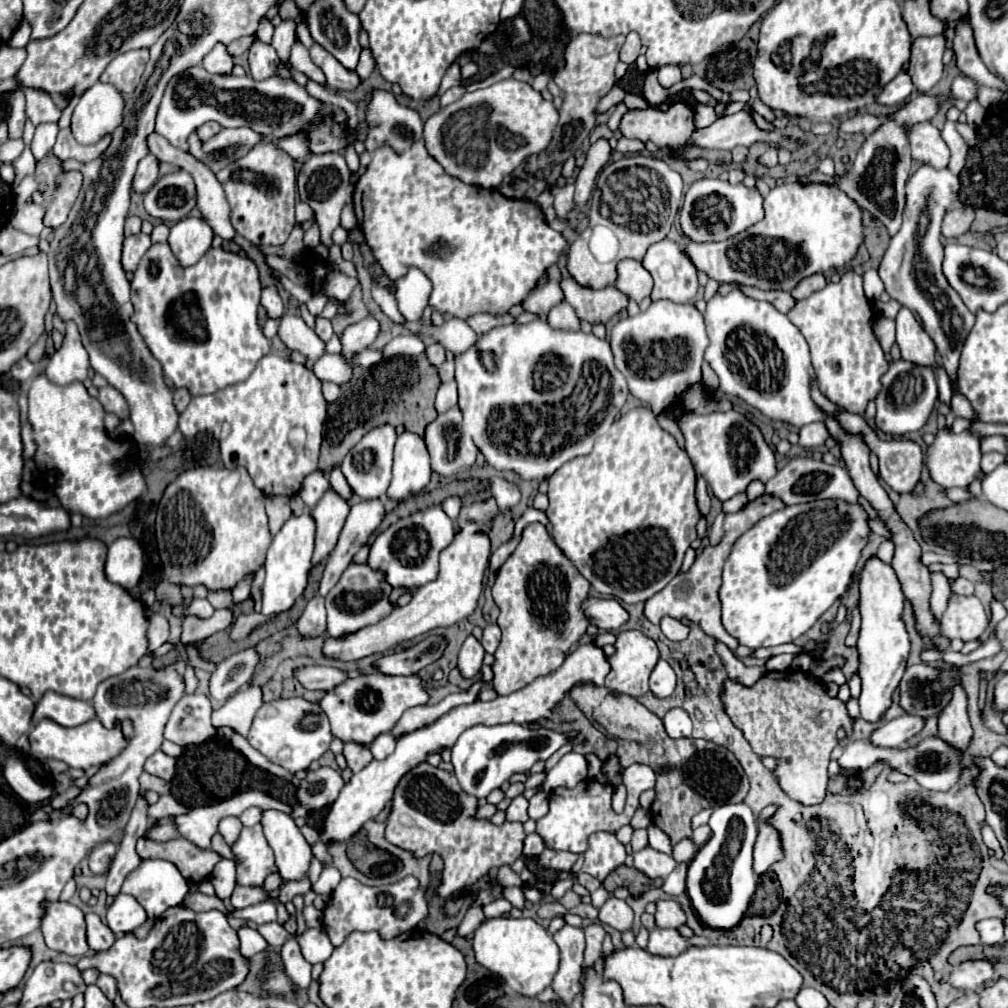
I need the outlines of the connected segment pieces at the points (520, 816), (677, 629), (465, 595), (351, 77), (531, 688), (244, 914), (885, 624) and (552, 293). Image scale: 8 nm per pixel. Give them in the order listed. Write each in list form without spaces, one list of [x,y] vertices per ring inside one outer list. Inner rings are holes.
[[[523,796],[513,798],[511,806],[507,808],[507,820],[509,820],[509,822],[527,822],[527,820],[529,820],[527,808],[529,808],[529,802],[527,802]]]
[[[665,616],[661,620],[661,630],[669,640],[685,640],[689,636],[689,626],[683,624],[681,620],[675,620],[669,616]]]
[[[493,496],[473,500],[473,502],[463,502],[461,514],[455,520],[457,532],[451,544],[441,552],[441,570],[437,580],[421,586],[413,594],[413,600],[407,606],[403,608],[397,606],[391,612],[391,616],[379,620],[379,624],[361,628],[359,632],[351,632],[351,636],[339,636],[339,640],[335,640],[333,636],[325,636],[325,642],[321,648],[323,656],[331,660],[339,660],[339,662],[355,662],[365,656],[395,650],[401,642],[413,640],[415,636],[421,636],[433,628],[451,626],[467,618],[475,610],[479,594],[483,590],[483,576],[485,576],[485,568],[491,554],[489,536],[491,536],[493,520],[497,514],[499,514],[499,508]]]
[[[313,44],[309,52],[311,52],[311,60],[325,72],[327,84],[331,88],[335,88],[335,90],[355,90],[355,88],[359,88],[361,80],[359,80],[357,72],[343,68],[343,64],[339,64],[339,60],[335,60],[335,56],[331,56],[331,52],[321,48],[319,44]]]
[[[585,642],[585,644],[577,646],[565,658],[561,668],[557,668],[555,672],[551,672],[547,676],[541,676],[541,678],[533,680],[529,686],[521,688],[519,692],[513,692],[509,696],[497,696],[491,702],[475,700],[475,702],[465,704],[465,706],[457,706],[451,712],[443,714],[437,722],[433,722],[433,726],[425,726],[425,728],[419,728],[411,734],[401,736],[399,742],[397,742],[397,748],[391,756],[387,756],[385,760],[373,760],[369,766],[365,766],[363,770],[353,774],[351,780],[343,786],[339,798],[331,804],[329,812],[323,818],[323,828],[319,830],[319,840],[323,844],[329,844],[329,842],[341,844],[341,842],[347,842],[351,836],[355,836],[367,820],[373,820],[391,802],[393,788],[407,770],[411,770],[413,766],[423,762],[427,752],[439,752],[441,746],[453,746],[457,736],[461,732],[465,732],[467,728],[471,728],[475,724],[495,726],[495,724],[509,724],[509,722],[529,724],[529,722],[537,722],[541,718],[549,720],[549,718],[553,718],[553,712],[551,712],[553,706],[575,684],[593,682],[597,686],[603,686],[603,680],[605,680],[607,672],[611,672],[611,664],[609,664],[609,658],[605,656],[605,652],[597,644]]]
[[[267,900],[267,902],[259,902],[259,904],[253,904],[253,906],[243,908],[243,910],[235,910],[235,912],[231,912],[231,916],[245,918],[249,924],[253,922],[255,926],[261,926],[265,922],[275,922],[277,910],[275,910],[275,904]]]
[[[871,558],[861,576],[861,632],[857,640],[859,652],[859,676],[861,676],[861,718],[875,722],[891,704],[891,694],[899,686],[899,680],[907,668],[909,656],[909,632],[903,622],[903,606],[907,598],[903,596],[903,586],[895,576],[895,570],[889,564],[883,564],[879,558]]]
[[[551,266],[549,268],[549,282],[541,288],[535,288],[527,300],[523,300],[523,308],[525,312],[531,312],[531,314],[537,314],[537,316],[545,316],[549,312],[549,308],[557,306],[561,302],[561,288],[559,288],[559,270],[557,266]]]

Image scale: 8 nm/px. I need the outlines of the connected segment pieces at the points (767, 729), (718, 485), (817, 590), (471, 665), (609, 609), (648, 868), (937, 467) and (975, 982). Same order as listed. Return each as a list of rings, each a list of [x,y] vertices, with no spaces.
[[[789,668],[785,672],[767,672],[753,686],[745,686],[737,680],[727,678],[723,682],[721,702],[723,702],[723,710],[727,712],[731,722],[745,734],[753,752],[759,756],[775,758],[777,768],[773,770],[773,776],[777,778],[779,786],[793,800],[797,800],[801,804],[819,804],[825,798],[827,780],[829,780],[829,776],[827,776],[829,754],[839,744],[837,730],[843,728],[847,738],[851,738],[851,734],[853,734],[855,720],[849,716],[845,702],[841,702],[839,698],[831,698],[827,694],[825,686],[817,678],[813,678],[801,670],[793,670],[793,668]]]
[[[681,412],[675,416],[679,430],[685,436],[685,450],[693,460],[697,476],[703,476],[713,488],[713,494],[719,500],[727,500],[739,492],[745,492],[751,480],[767,482],[775,476],[775,456],[773,450],[765,444],[763,434],[755,424],[751,424],[743,414],[729,412],[711,412],[707,416],[695,412]]]
[[[813,500],[807,504],[795,504],[795,506],[785,506],[779,512],[773,512],[771,516],[765,516],[763,520],[759,520],[753,528],[749,528],[733,546],[733,556],[729,554],[729,558],[725,560],[725,568],[723,568],[723,584],[719,590],[719,600],[721,600],[721,608],[723,608],[723,628],[735,636],[739,640],[741,646],[747,648],[761,648],[761,646],[777,646],[777,644],[785,644],[785,642],[793,642],[797,640],[801,634],[805,634],[831,606],[835,600],[839,600],[847,588],[849,582],[855,574],[857,562],[861,558],[863,548],[867,546],[869,538],[871,538],[871,528],[869,528],[869,512],[863,504],[855,502],[855,504],[847,504],[845,500]]]
[[[471,634],[465,638],[463,646],[461,646],[461,652],[459,652],[459,670],[465,678],[475,678],[479,672],[481,672],[481,664],[483,664],[483,646],[479,644],[479,640]]]
[[[589,598],[583,602],[583,610],[591,624],[601,630],[619,630],[631,618],[631,614],[615,598]]]
[[[649,846],[635,852],[633,858],[635,858],[635,868],[641,870],[643,874],[647,874],[649,878],[659,878],[659,876],[665,878],[677,866],[673,856],[657,852],[657,850],[649,848]]]
[[[943,428],[937,432],[935,442],[927,448],[929,474],[941,488],[967,488],[967,484],[981,472],[979,460],[979,438],[967,430],[953,434]]]
[[[989,960],[959,964],[951,974],[951,986],[961,990],[979,990],[987,980],[995,978],[995,966]]]

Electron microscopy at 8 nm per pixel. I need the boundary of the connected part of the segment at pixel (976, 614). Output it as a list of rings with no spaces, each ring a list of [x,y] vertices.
[[[951,594],[949,606],[941,618],[941,632],[947,640],[961,638],[963,642],[979,638],[989,628],[989,618],[975,596]]]

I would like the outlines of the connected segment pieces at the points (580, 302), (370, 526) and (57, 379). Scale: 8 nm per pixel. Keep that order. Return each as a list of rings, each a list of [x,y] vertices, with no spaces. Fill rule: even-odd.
[[[563,274],[561,288],[565,294],[565,302],[571,304],[581,320],[589,324],[607,324],[615,314],[627,308],[627,296],[615,286],[607,286],[603,290],[591,290],[575,284],[569,274]]]
[[[383,498],[363,500],[351,506],[339,542],[335,550],[329,554],[329,558],[325,560],[325,572],[319,586],[321,596],[327,596],[327,592],[339,582],[339,576],[345,572],[347,564],[351,564],[353,554],[367,542],[371,532],[381,524],[383,516],[385,516]]]
[[[69,330],[61,350],[57,350],[51,358],[51,362],[45,368],[45,376],[53,384],[71,384],[71,382],[83,382],[87,378],[89,358],[87,350],[81,344],[79,330]]]

